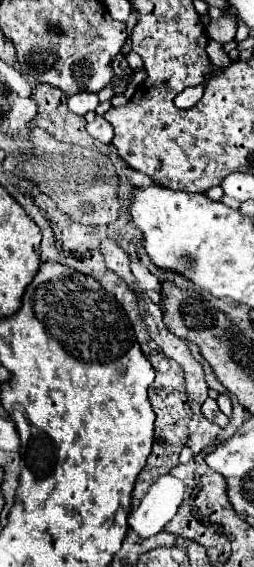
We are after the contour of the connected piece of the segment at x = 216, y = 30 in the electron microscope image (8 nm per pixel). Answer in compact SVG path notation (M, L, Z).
M221 16L217 20L211 20L207 24L207 34L209 38L213 38L219 44L225 44L229 40L235 38L235 30L237 30L237 22L233 16Z

